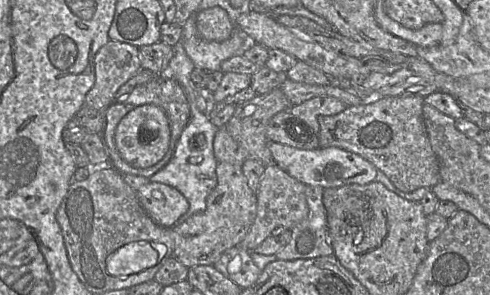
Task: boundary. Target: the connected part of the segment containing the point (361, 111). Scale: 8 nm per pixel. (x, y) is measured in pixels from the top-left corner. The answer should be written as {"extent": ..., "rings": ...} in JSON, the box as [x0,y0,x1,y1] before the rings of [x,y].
{"extent":[318,96,440,192],"rings":[[[387,96],[358,106],[348,106],[333,116],[319,116],[318,135],[320,148],[337,147],[360,155],[382,171],[401,191],[412,192],[418,188],[432,188],[440,182],[438,159],[430,144],[423,121],[424,98],[421,96]]]}

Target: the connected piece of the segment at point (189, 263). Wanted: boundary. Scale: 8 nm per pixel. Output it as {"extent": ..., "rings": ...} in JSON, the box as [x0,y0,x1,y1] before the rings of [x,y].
{"extent":[173,162,256,268],"rings":[[[218,162],[217,185],[206,199],[206,209],[195,213],[173,229],[173,256],[187,268],[213,265],[229,248],[238,246],[256,217],[256,193],[248,186],[242,166]]]}

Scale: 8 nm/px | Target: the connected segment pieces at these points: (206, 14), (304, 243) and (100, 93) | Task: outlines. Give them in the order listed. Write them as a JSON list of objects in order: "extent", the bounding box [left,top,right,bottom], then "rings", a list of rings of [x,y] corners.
[{"extent":[196,6,234,42],"rings":[[[215,6],[197,13],[196,27],[202,39],[222,42],[230,38],[234,24],[223,8]]]},{"extent":[275,186,334,260],"rings":[[[305,186],[308,204],[306,218],[291,230],[289,243],[275,255],[279,260],[310,259],[334,255],[329,240],[327,211],[320,186]]]},{"extent":[84,39,140,110],"rings":[[[109,39],[96,53],[95,82],[86,94],[84,104],[104,110],[108,104],[115,102],[118,89],[140,69],[139,48]]]}]

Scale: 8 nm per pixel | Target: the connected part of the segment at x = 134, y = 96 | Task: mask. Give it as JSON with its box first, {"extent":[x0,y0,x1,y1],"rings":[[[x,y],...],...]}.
{"extent":[119,76,190,177],"rings":[[[161,76],[157,80],[135,87],[129,95],[119,100],[126,105],[153,104],[161,108],[169,122],[170,142],[165,156],[155,165],[139,169],[138,175],[151,177],[172,158],[177,142],[190,119],[190,106],[182,86],[173,78]]]}

